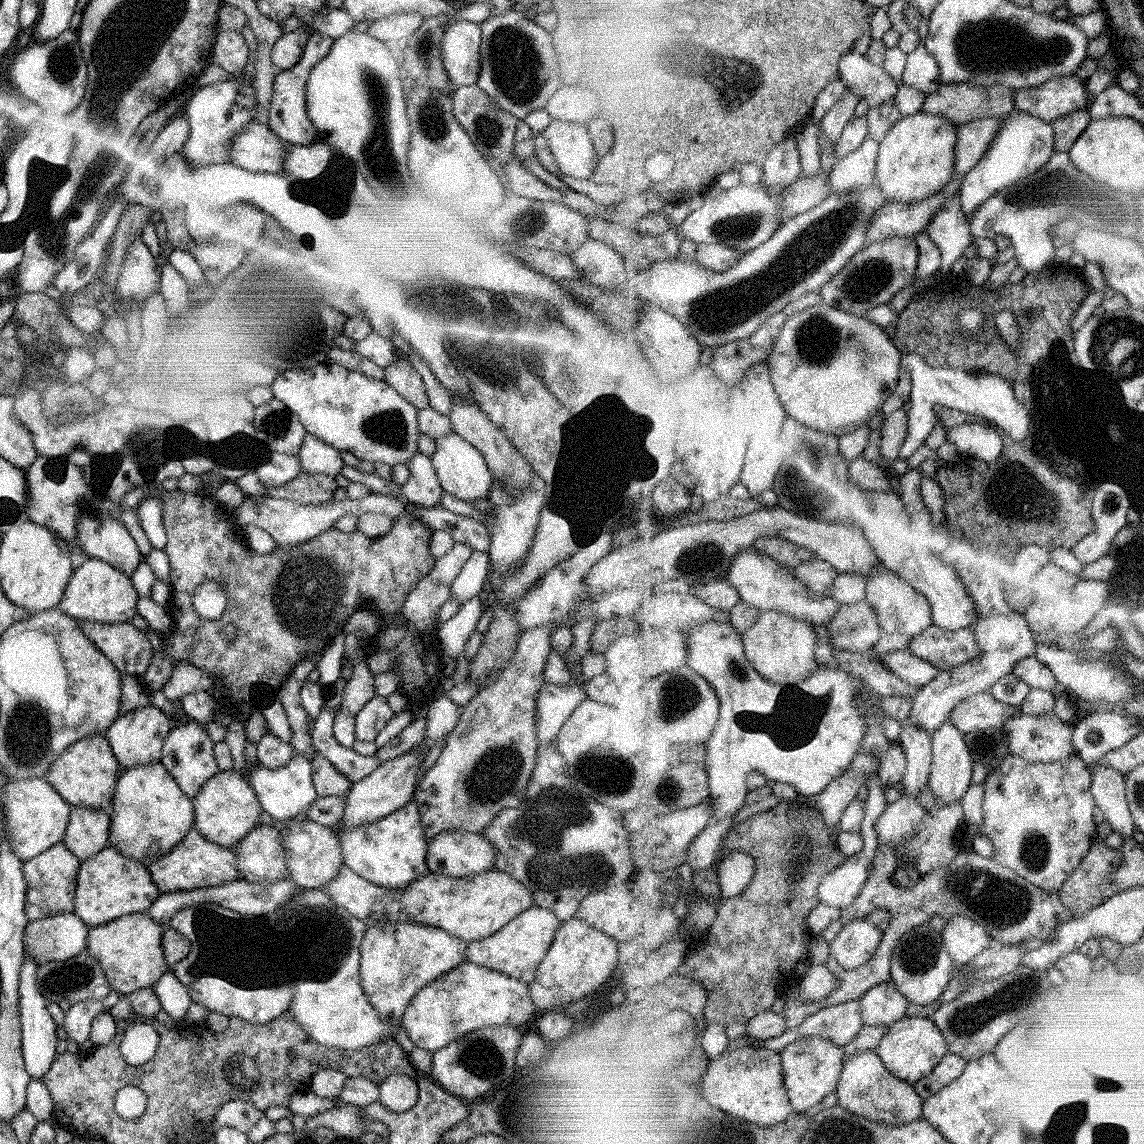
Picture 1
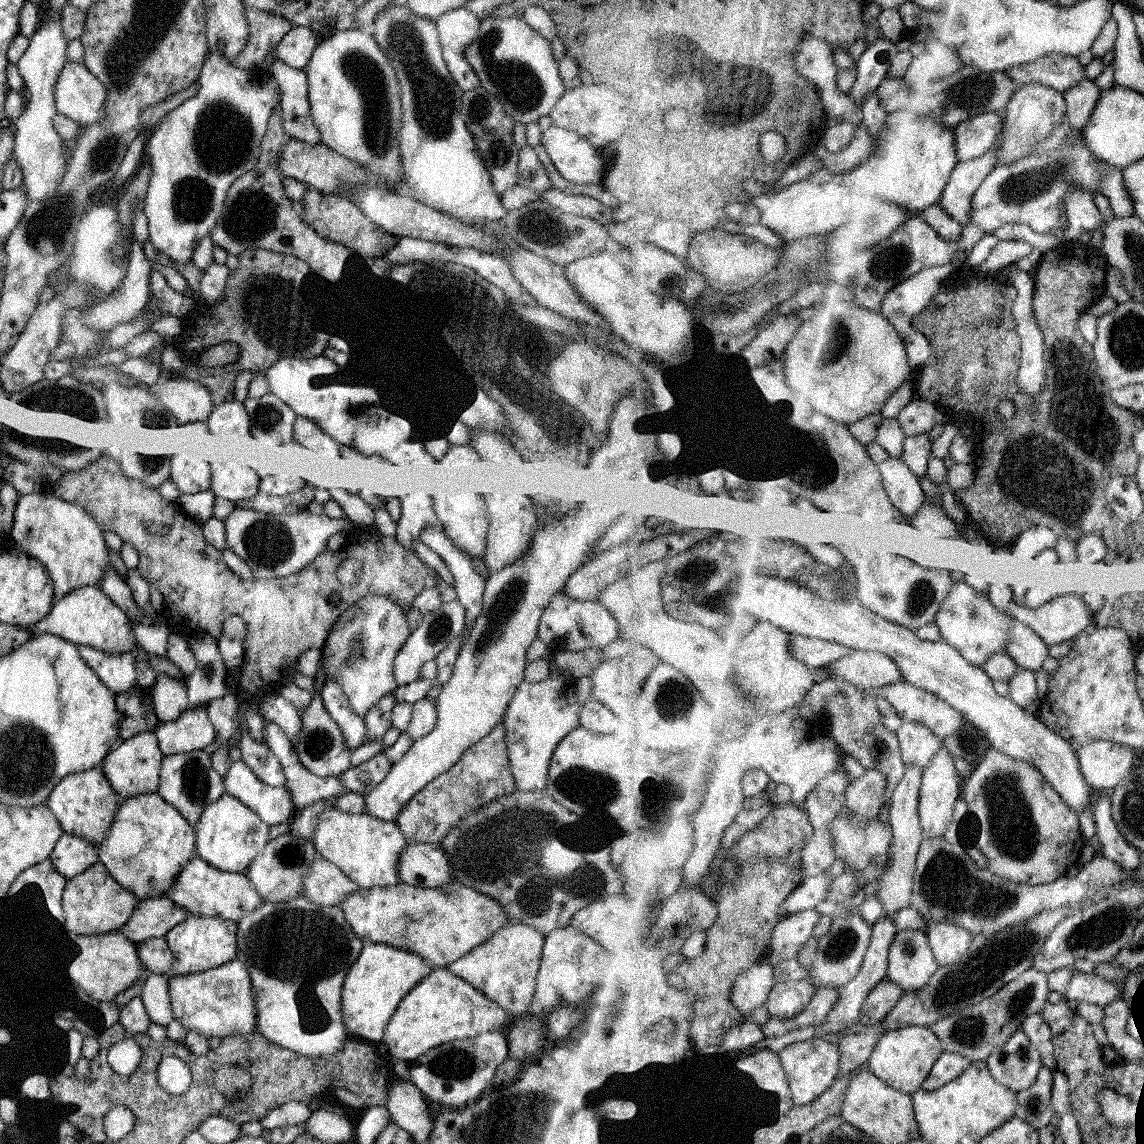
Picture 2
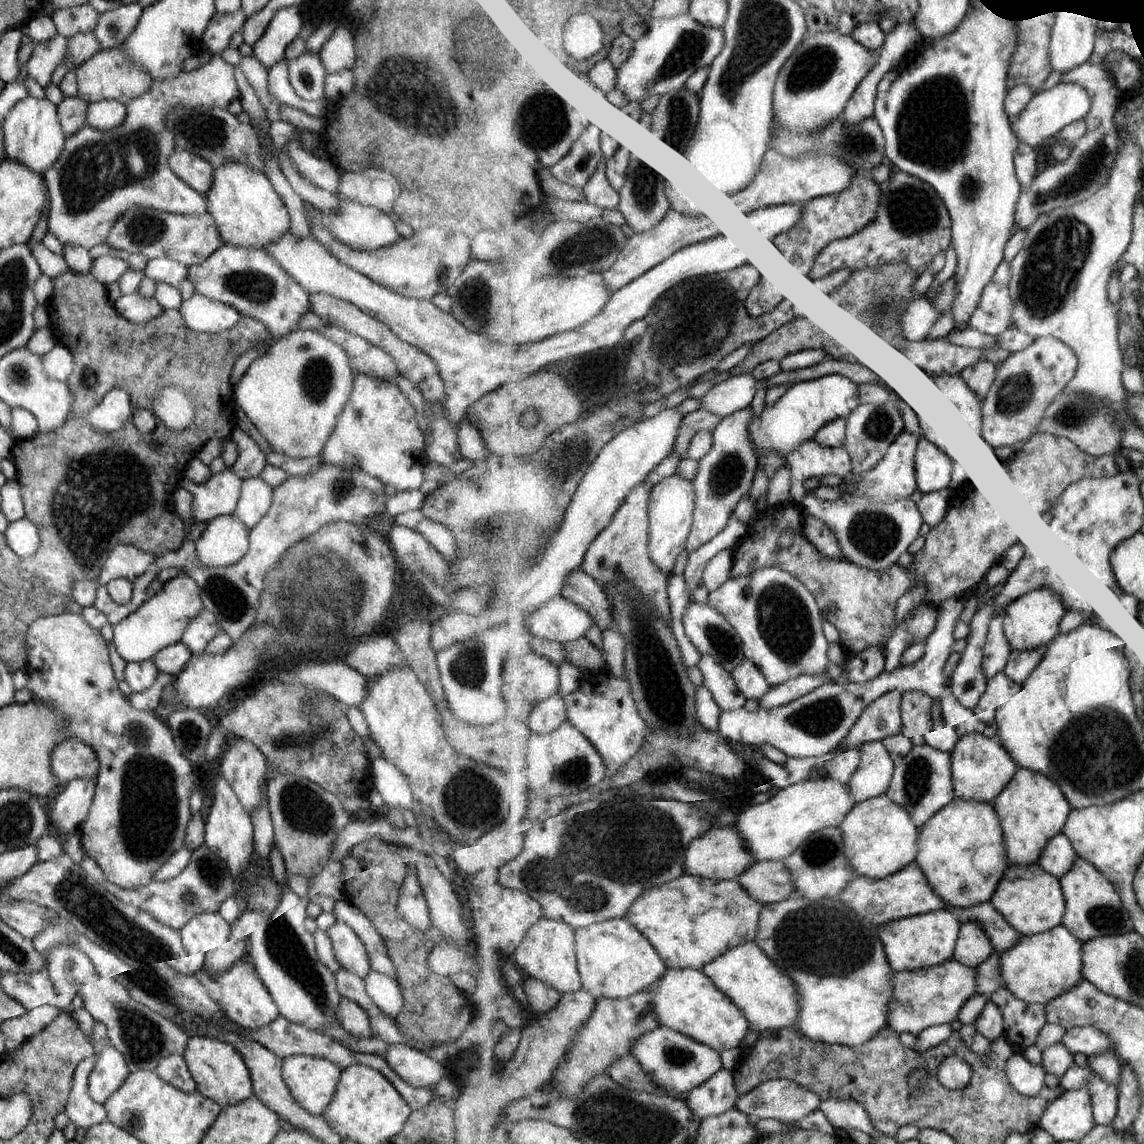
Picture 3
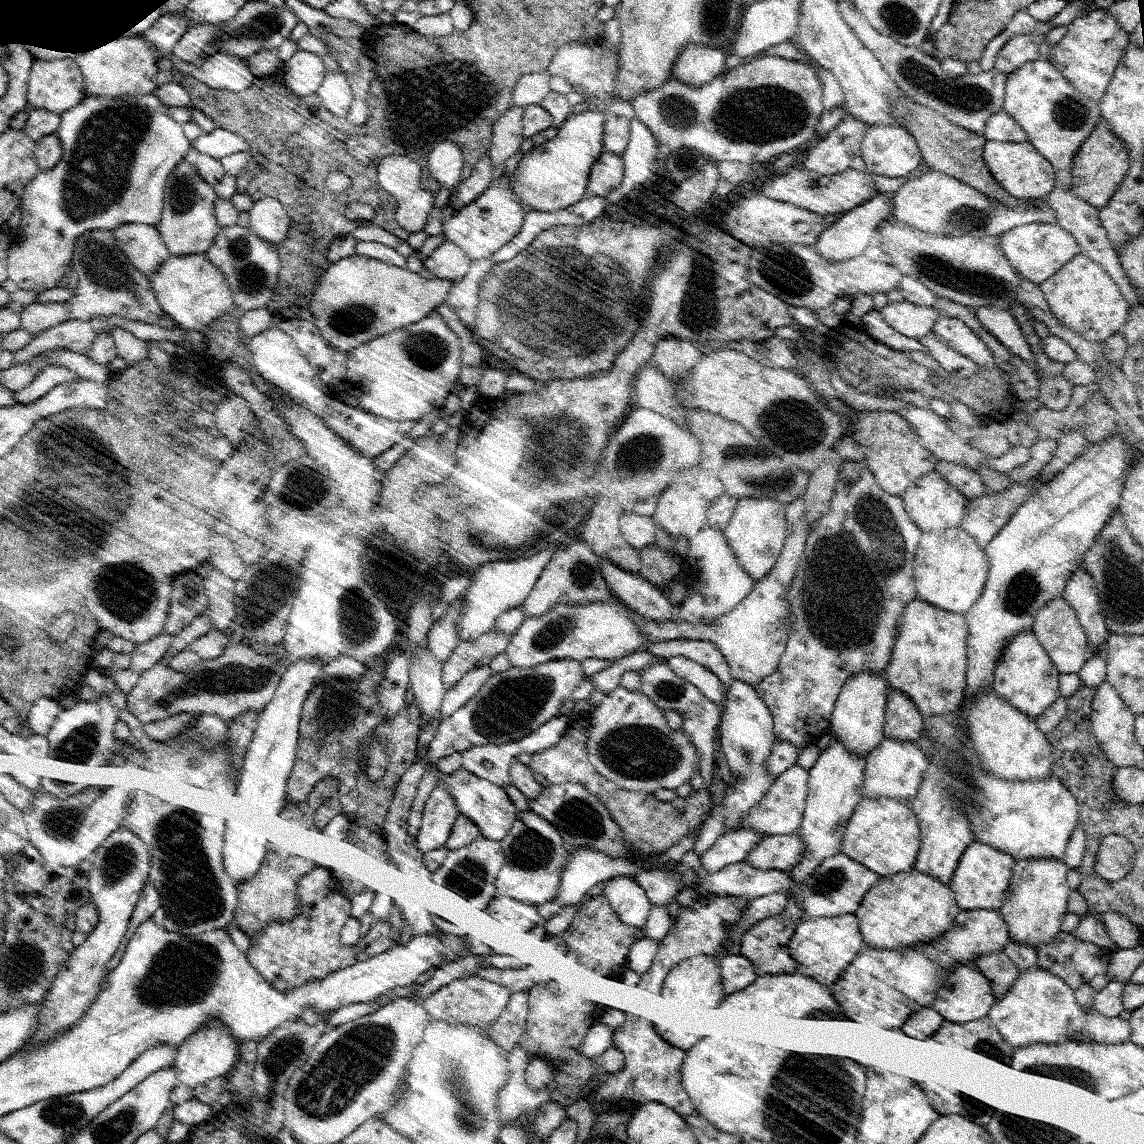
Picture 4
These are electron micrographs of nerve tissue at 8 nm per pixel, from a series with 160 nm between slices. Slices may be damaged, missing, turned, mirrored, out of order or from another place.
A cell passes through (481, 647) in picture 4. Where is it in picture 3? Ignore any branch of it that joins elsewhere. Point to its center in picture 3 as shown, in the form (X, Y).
(702, 420)

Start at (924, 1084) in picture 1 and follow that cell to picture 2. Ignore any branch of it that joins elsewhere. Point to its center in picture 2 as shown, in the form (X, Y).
(950, 1066)

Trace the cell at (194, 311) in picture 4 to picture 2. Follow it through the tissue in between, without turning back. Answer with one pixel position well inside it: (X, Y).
(917, 162)

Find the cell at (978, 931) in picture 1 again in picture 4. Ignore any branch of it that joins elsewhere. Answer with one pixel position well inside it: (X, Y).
(888, 149)

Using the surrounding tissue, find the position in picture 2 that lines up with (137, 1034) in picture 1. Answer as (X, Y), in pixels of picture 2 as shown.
(126, 1042)

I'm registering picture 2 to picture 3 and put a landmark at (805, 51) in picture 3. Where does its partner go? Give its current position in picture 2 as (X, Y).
(358, 59)

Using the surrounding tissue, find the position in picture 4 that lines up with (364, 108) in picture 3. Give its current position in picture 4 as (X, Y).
(84, 415)

